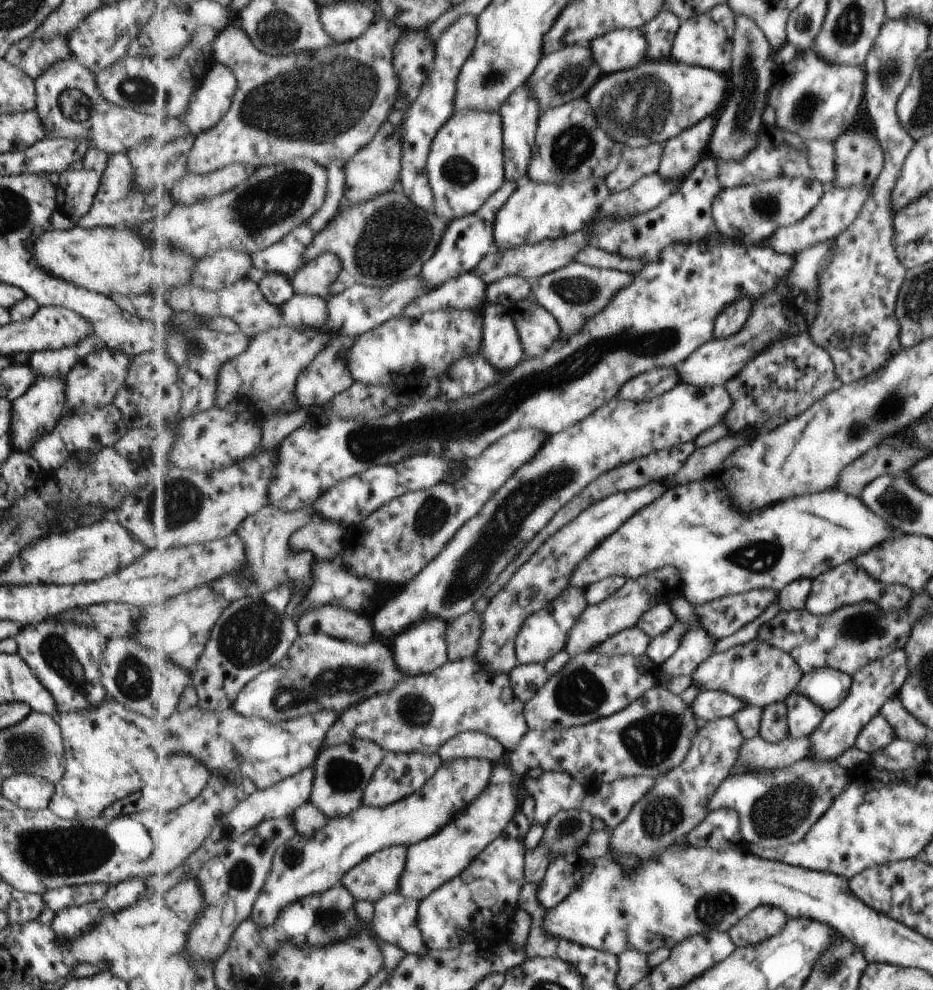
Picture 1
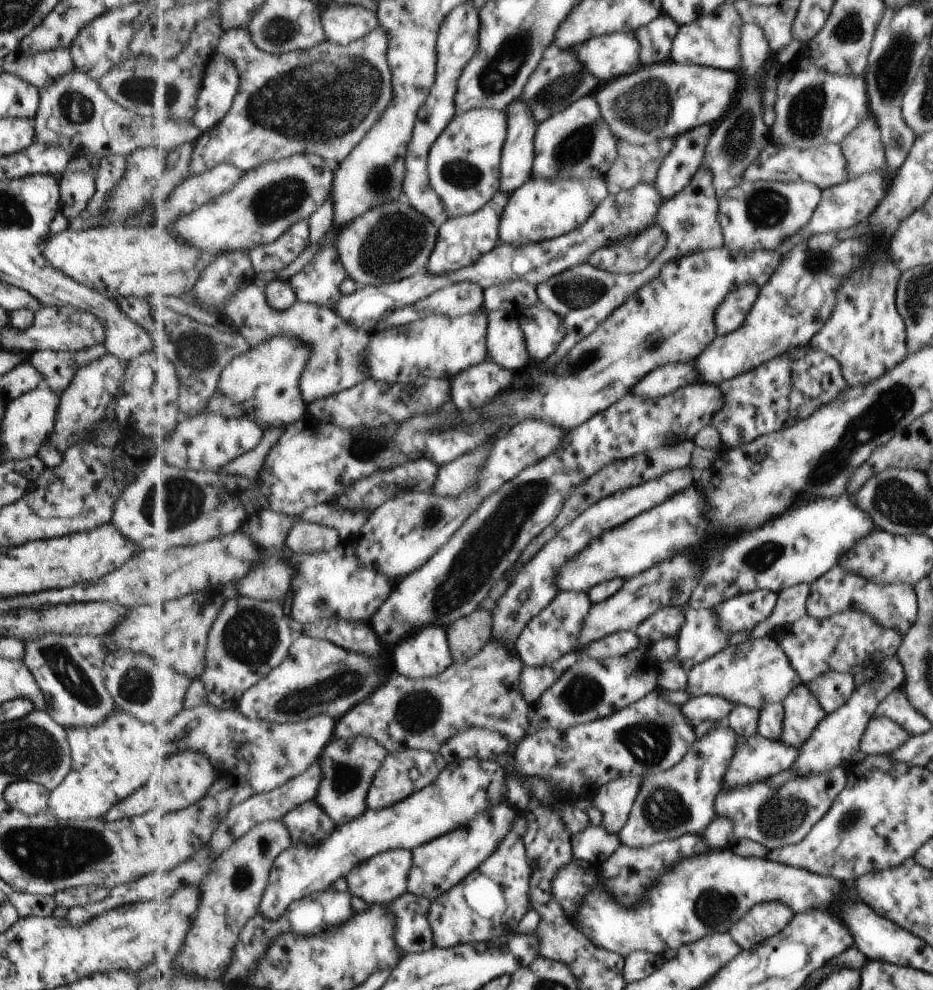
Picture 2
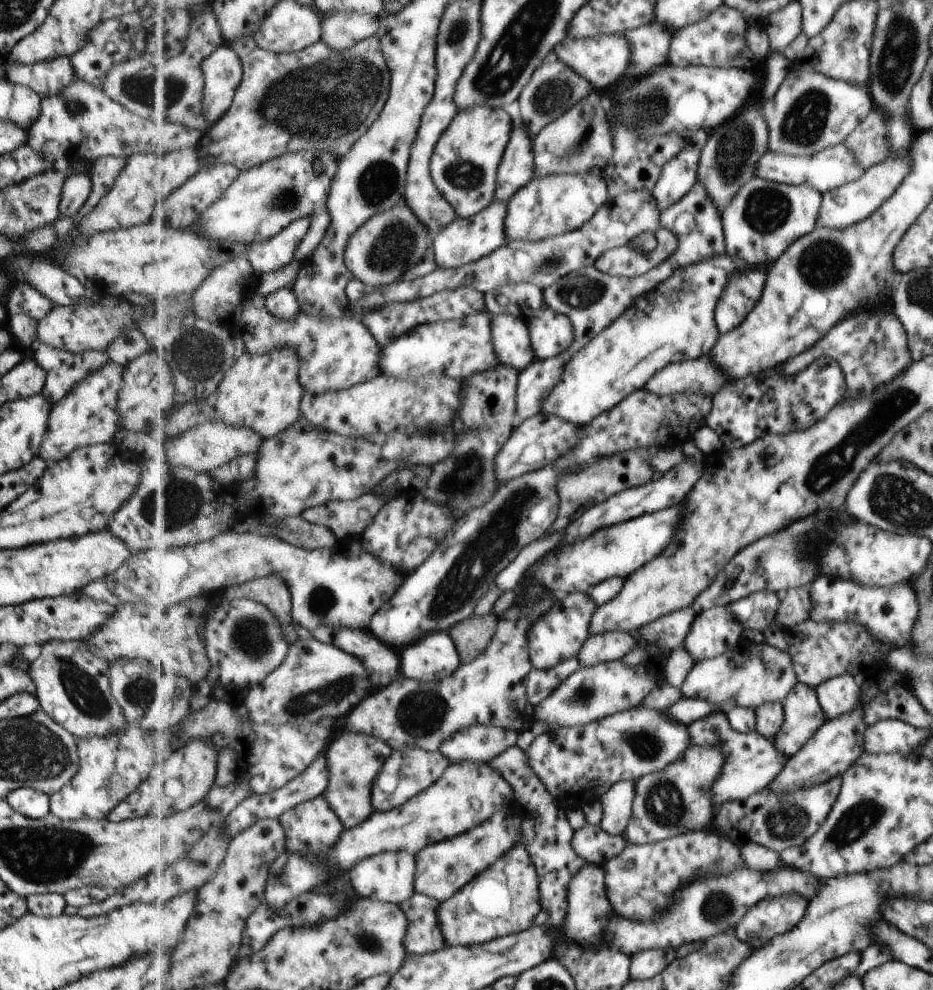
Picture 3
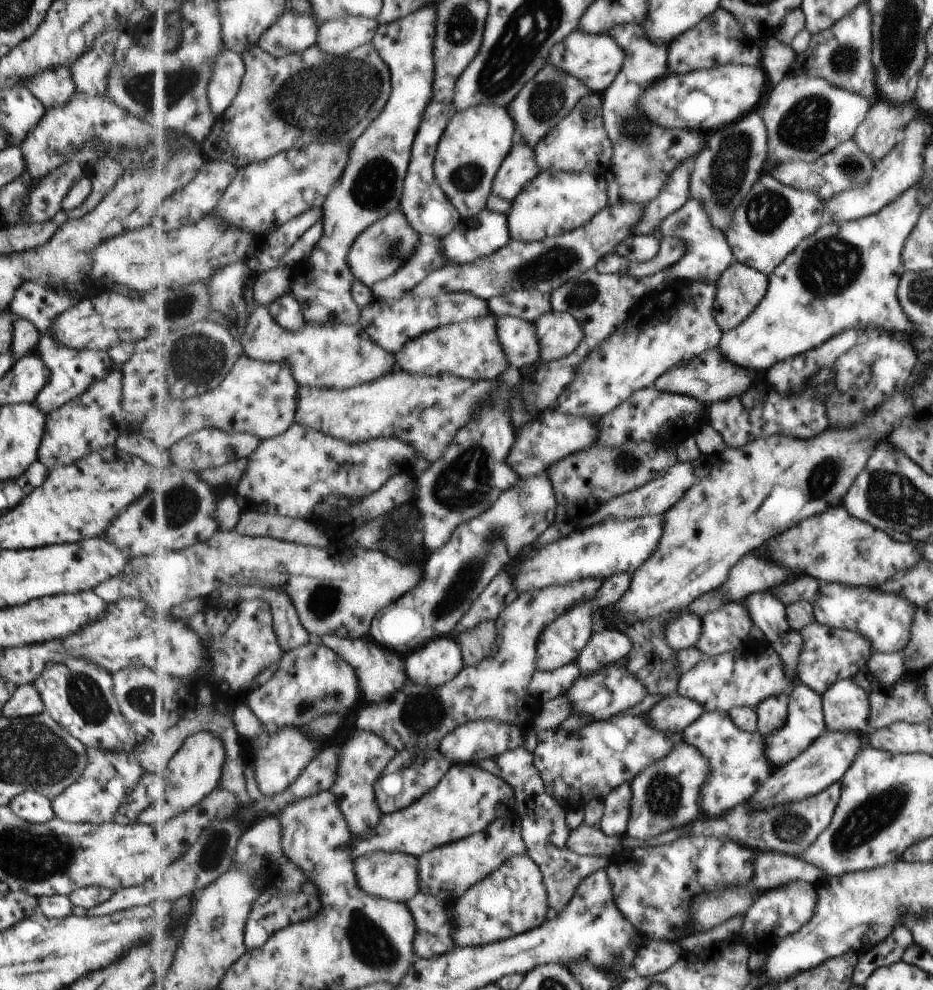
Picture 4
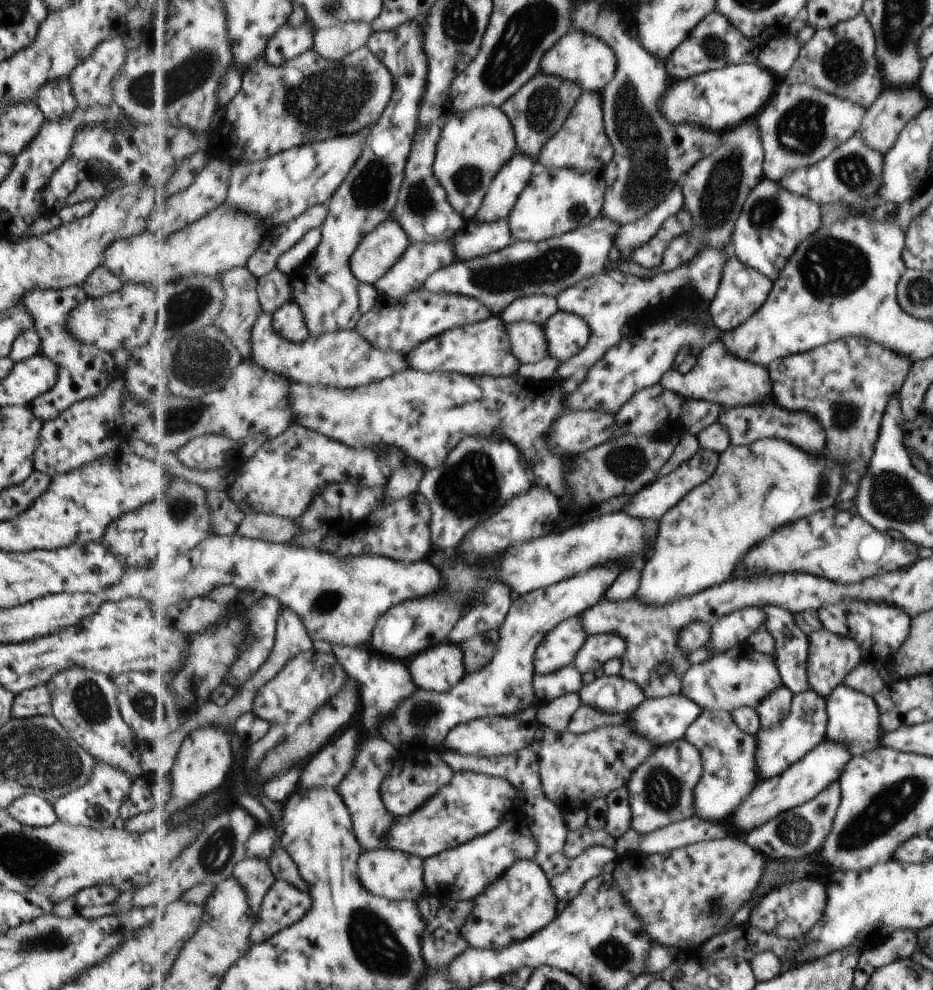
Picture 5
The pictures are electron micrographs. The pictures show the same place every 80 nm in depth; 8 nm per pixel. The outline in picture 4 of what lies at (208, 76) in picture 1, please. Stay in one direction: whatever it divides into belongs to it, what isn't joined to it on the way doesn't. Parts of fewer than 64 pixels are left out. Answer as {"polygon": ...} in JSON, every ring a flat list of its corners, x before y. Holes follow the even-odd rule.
{"polygon":[[227,48,223,54,219,54,208,91,212,109,217,116,222,116,235,100,244,74,245,64,240,54]]}

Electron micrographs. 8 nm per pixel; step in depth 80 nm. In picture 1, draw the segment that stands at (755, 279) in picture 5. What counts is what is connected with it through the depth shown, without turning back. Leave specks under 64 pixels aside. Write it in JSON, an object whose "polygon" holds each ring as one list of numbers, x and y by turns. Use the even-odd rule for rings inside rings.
{"polygon":[[743,297,741,302,736,300,734,304,727,305,715,323,714,338,724,339,736,335,748,323,753,305,751,297]]}

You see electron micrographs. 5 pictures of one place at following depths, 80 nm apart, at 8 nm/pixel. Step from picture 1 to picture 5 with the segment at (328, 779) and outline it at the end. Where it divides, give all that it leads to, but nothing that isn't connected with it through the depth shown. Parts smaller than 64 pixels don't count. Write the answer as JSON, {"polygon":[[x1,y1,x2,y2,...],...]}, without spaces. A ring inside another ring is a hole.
{"polygon":[[367,734,367,738,361,739,355,768,338,786,343,800,350,810,356,837,362,843,362,848,365,851,383,848,393,823,396,821,396,817,387,808,382,797,382,786,392,771,395,770,396,761,401,754,398,748,386,739]]}

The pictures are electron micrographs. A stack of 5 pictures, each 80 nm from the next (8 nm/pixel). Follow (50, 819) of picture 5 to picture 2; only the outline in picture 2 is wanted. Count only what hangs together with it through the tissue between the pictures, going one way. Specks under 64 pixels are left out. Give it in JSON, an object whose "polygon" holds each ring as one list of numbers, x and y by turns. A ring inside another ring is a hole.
{"polygon":[[19,781,7,785,2,797,9,807,26,815,34,815,48,807,48,792,41,785]]}

